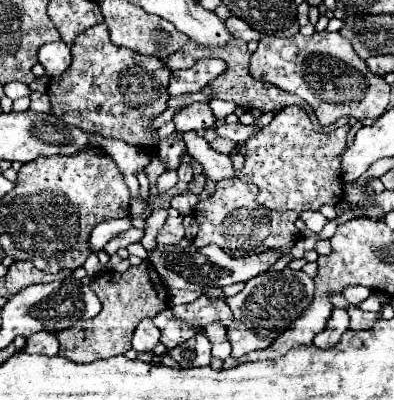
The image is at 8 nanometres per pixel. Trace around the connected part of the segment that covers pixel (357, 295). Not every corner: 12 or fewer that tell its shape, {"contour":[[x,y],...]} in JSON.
{"contour":[[346,287],[342,295],[358,305],[372,291],[366,287]]}

